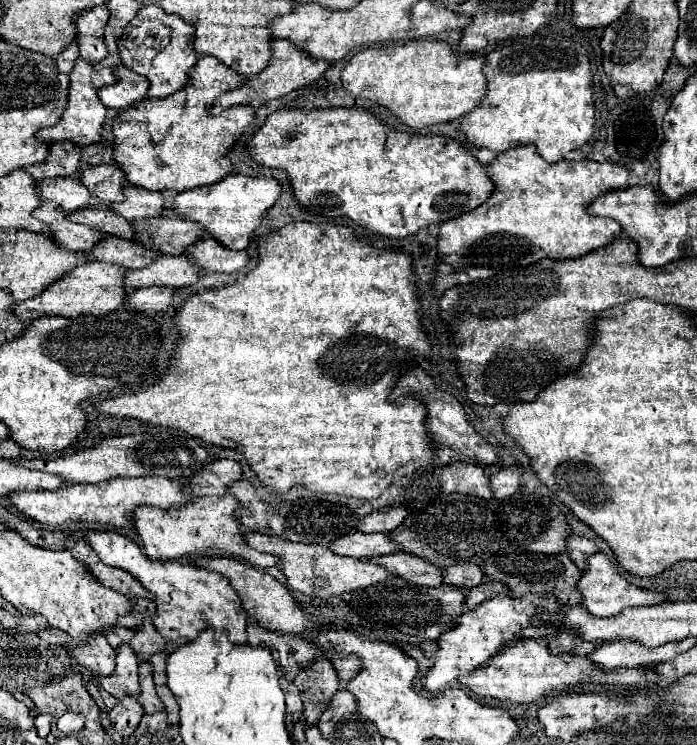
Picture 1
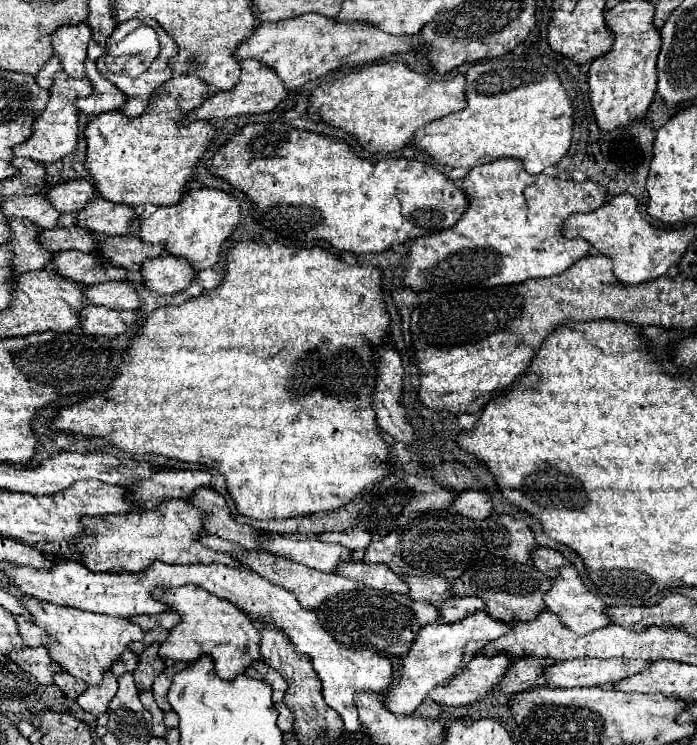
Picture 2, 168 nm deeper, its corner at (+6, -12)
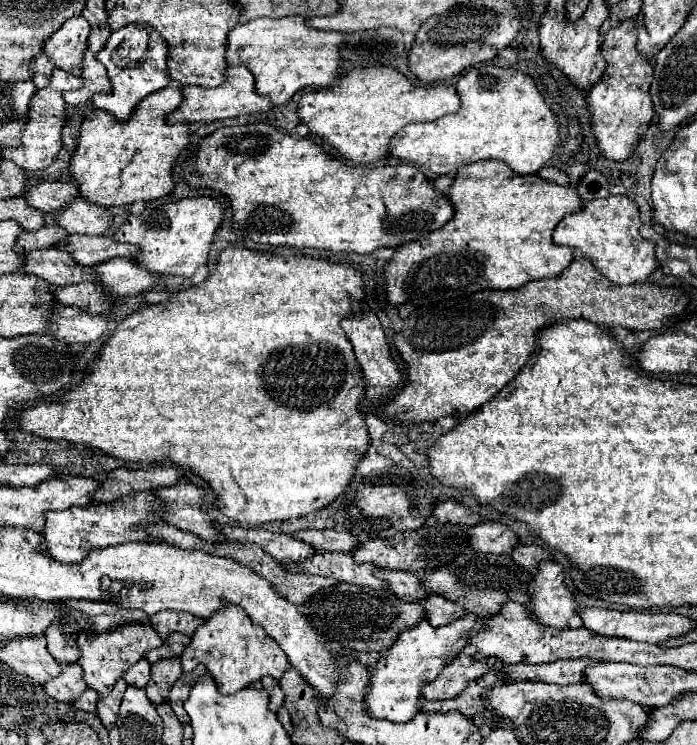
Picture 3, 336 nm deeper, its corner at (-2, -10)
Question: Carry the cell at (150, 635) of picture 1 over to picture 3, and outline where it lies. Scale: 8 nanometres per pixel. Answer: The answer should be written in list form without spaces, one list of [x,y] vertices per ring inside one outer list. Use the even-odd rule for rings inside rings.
[[[169,658],[161,660],[151,666],[151,680],[147,684],[147,696],[153,704],[163,704],[169,700],[169,690],[171,686],[179,680],[183,674],[179,658]]]

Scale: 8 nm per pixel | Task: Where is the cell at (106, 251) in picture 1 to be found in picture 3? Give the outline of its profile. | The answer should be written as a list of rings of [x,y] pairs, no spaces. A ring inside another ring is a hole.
[[[57,248],[31,250],[23,254],[25,274],[39,276],[49,286],[69,286],[79,282],[95,282],[97,276],[91,266],[77,266],[69,254]]]

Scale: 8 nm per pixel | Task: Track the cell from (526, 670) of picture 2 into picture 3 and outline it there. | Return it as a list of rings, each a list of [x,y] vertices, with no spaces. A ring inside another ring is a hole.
[[[487,672],[485,676],[473,680],[467,684],[465,692],[459,694],[457,698],[451,698],[451,700],[435,700],[435,702],[429,702],[429,700],[421,700],[417,710],[419,712],[451,712],[451,710],[459,710],[463,712],[465,716],[473,716],[473,714],[479,714],[481,710],[485,710],[485,702],[481,700],[481,694],[491,690],[493,686],[501,686],[501,684],[507,684],[509,680],[503,680],[501,676],[497,676],[495,672]]]

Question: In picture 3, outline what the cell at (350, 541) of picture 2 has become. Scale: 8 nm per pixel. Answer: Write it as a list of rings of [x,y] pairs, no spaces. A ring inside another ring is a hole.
[[[301,530],[295,532],[293,538],[299,538],[307,544],[311,544],[315,550],[325,552],[351,552],[357,546],[357,538],[349,532],[337,532],[337,530]]]

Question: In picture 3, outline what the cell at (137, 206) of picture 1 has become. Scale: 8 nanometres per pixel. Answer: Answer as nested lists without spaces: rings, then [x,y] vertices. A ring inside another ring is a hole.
[[[75,198],[67,208],[63,208],[55,222],[67,230],[67,234],[103,234],[113,218],[107,208]]]

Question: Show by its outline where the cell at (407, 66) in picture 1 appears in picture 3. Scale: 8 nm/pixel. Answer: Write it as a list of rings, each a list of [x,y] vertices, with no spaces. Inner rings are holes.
[[[389,66],[355,68],[339,78],[337,84],[311,90],[301,96],[297,116],[309,126],[311,134],[331,144],[345,160],[355,164],[373,164],[389,150],[389,138],[413,122],[431,122],[461,106],[457,92],[447,84],[419,86],[415,78],[405,78]]]

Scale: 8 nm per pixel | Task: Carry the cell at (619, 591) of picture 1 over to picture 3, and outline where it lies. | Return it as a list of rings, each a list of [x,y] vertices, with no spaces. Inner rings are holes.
[[[541,562],[537,574],[527,586],[529,604],[527,610],[533,618],[551,628],[581,628],[577,618],[577,602],[565,588],[563,566],[559,562]]]

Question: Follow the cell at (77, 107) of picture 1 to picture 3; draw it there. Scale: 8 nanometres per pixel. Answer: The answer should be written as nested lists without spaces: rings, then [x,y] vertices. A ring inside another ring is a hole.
[[[55,68],[49,80],[49,86],[37,90],[29,102],[29,112],[27,112],[27,124],[21,136],[21,146],[19,148],[3,148],[1,156],[5,160],[11,160],[23,170],[41,170],[53,164],[55,156],[61,150],[61,130],[65,124],[65,100],[63,92],[65,90],[77,90],[81,86],[81,78],[65,74],[63,70]]]

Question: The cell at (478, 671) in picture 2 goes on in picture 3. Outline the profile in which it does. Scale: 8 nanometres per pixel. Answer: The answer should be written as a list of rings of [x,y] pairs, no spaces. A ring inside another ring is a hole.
[[[471,646],[461,650],[461,656],[453,658],[433,682],[425,684],[425,688],[421,690],[421,696],[425,700],[455,698],[457,694],[461,694],[467,682],[481,678],[491,666],[485,662],[477,662],[475,658],[471,658],[471,654],[473,654]]]

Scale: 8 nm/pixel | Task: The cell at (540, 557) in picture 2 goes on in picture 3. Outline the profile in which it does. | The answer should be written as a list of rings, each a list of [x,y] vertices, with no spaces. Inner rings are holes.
[[[517,544],[513,548],[513,554],[509,554],[509,556],[517,566],[521,566],[523,570],[527,570],[531,574],[533,574],[533,570],[537,570],[537,564],[541,560],[549,560],[551,558],[549,552],[543,550],[541,546],[523,546],[523,544]]]

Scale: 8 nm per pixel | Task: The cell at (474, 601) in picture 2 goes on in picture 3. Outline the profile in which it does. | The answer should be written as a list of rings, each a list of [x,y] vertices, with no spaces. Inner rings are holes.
[[[429,594],[427,598],[423,598],[419,602],[425,610],[425,620],[429,620],[431,626],[445,626],[461,616],[465,616],[467,612],[461,610],[461,606],[449,602],[447,598],[441,598],[439,594]]]

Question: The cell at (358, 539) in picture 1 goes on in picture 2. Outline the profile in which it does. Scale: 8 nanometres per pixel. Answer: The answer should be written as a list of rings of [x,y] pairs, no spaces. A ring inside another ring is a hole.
[[[273,536],[269,540],[263,540],[261,548],[323,572],[335,572],[341,562],[355,560],[353,550],[339,544],[325,544],[317,538],[291,540],[287,536]]]

